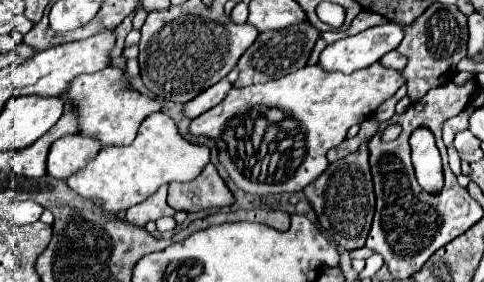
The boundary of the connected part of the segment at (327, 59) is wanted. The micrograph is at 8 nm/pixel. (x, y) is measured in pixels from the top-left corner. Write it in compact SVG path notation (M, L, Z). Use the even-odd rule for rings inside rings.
M398 24L372 26L326 46L318 58L318 66L326 72L354 72L378 62L386 52L394 50L402 38L404 34Z

